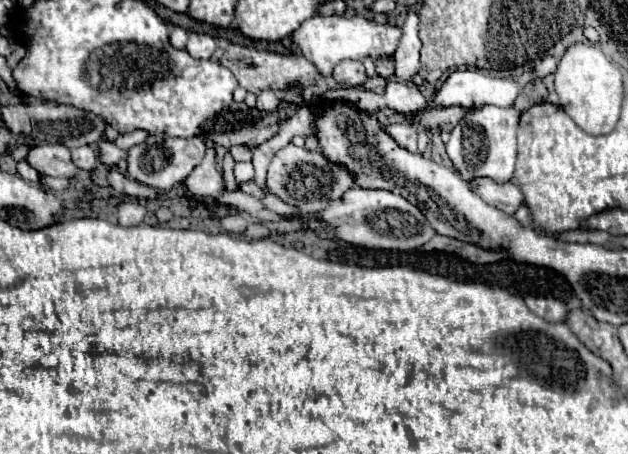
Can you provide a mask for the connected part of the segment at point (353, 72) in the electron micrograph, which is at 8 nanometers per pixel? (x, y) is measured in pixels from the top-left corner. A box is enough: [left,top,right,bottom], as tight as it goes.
[334,61,366,87]

